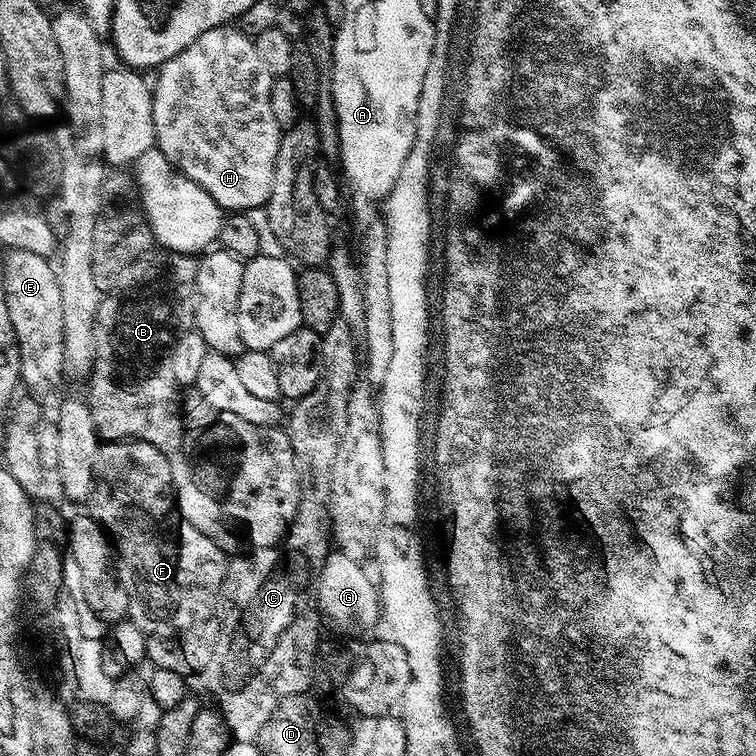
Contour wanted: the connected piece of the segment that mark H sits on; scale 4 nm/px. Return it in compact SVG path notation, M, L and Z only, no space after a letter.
M236 26L211 28L194 38L186 50L161 64L155 76L152 88L155 147L177 172L198 182L220 208L232 214L264 208L270 198L270 186L274 186L274 158L278 158L282 130L270 111L270 86L274 77L258 54L255 39Z

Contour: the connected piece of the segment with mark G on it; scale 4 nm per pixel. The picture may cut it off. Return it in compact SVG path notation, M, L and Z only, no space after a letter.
M339 550L329 551L326 562L322 566L320 583L316 585L316 602L318 611L336 632L344 636L364 636L382 620L380 593L375 579L368 577L365 565L353 556L347 556Z

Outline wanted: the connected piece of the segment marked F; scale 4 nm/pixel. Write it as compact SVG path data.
M126 440L123 442L104 442L99 445L95 466L95 489L94 503L96 502L95 515L104 526L104 531L108 533L108 539L112 541L114 549L114 567L117 579L125 588L129 596L129 608L127 619L131 620L135 626L145 636L145 650L147 659L153 660L153 665L162 670L174 670L178 675L185 678L191 677L191 672L203 673L210 666L210 658L214 654L214 646L220 641L220 626L222 623L221 613L218 605L222 600L222 589L224 580L228 576L229 557L224 549L220 548L202 530L190 526L180 516L180 510L176 506L176 497L172 490L172 462L164 453L159 452L154 446L150 446L141 440Z

